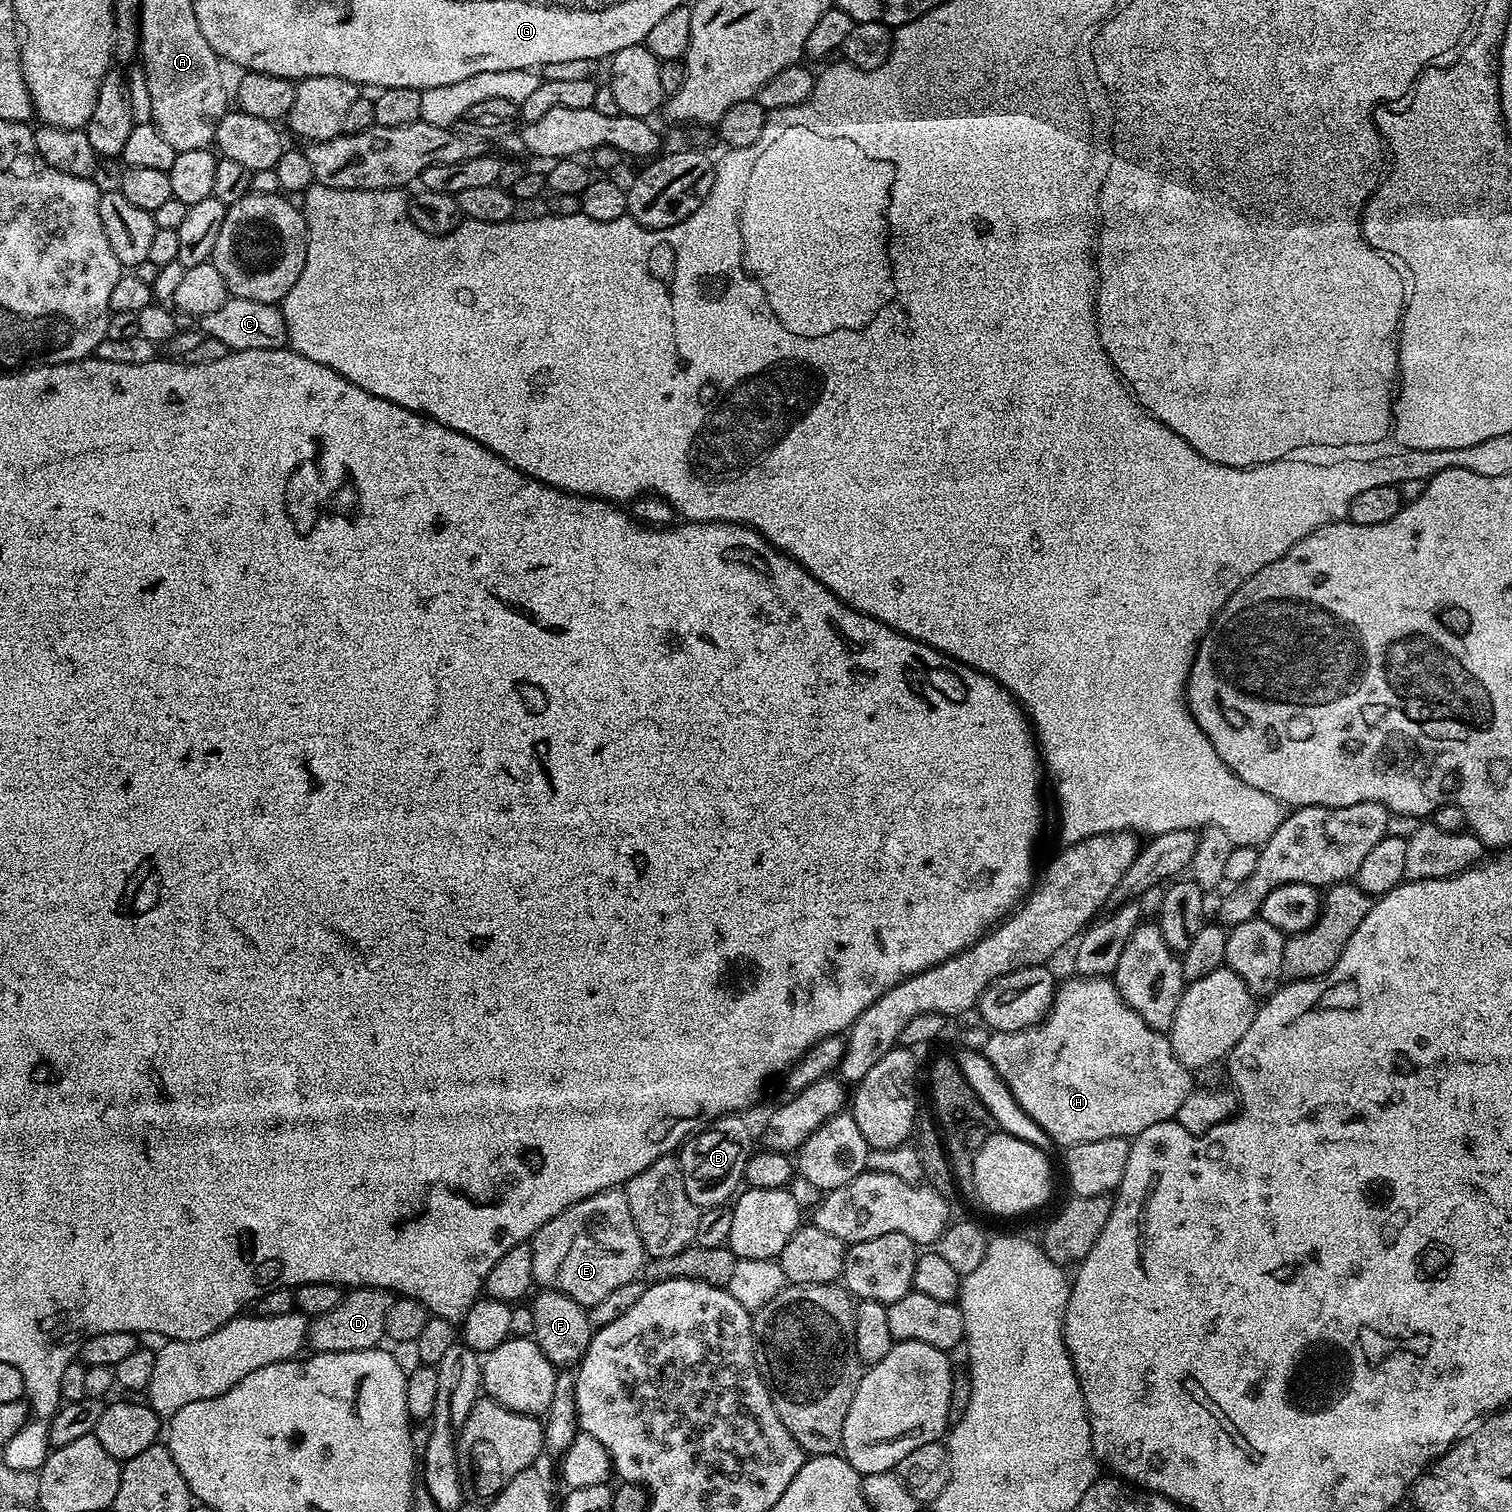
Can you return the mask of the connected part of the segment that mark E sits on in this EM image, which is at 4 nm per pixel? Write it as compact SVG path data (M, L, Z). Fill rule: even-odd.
M623 1187L607 1188L590 1198L582 1198L582 1202L574 1202L574 1206L562 1210L562 1214L550 1218L546 1226L539 1228L530 1243L534 1254L535 1283L541 1289L549 1288L566 1294L585 1306L602 1302L602 1298L618 1290L618 1286L626 1286L626 1282L637 1279L646 1263L642 1238L638 1238L638 1226L634 1226L634 1218L630 1218L630 1202Z

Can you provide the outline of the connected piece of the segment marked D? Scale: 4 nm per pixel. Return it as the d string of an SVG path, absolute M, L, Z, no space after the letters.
M353 1288L326 1314L318 1314L308 1321L307 1347L313 1353L353 1352L375 1348L385 1339L386 1314L394 1296L385 1288Z

